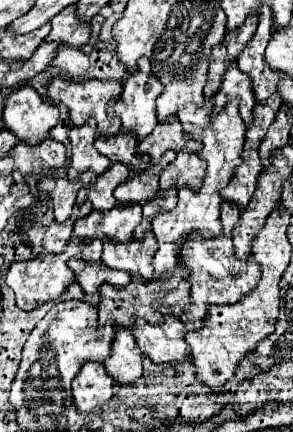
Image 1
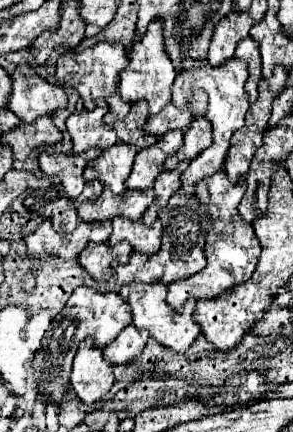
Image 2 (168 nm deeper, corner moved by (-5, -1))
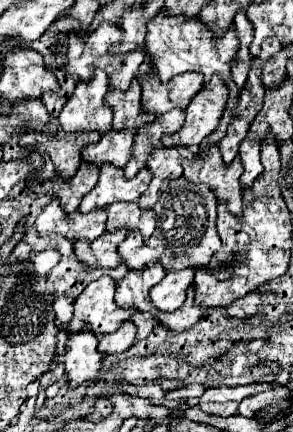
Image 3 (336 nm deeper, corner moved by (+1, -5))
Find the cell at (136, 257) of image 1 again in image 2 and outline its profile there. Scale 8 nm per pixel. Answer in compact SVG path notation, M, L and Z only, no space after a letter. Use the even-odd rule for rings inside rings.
M114 217L112 227L114 227L114 231L110 235L112 245L116 245L120 241L130 241L134 251L142 251L146 255L154 255L154 251L158 251L158 247L160 247L154 233L142 221Z

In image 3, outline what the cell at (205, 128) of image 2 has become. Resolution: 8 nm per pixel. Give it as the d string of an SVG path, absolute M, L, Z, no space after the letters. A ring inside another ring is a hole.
M214 77L208 85L202 87L202 91L196 93L192 103L186 109L186 123L184 127L174 135L164 135L162 147L194 147L200 145L206 137L210 137L222 117L222 111L226 107L228 89L224 83L220 83L218 77Z

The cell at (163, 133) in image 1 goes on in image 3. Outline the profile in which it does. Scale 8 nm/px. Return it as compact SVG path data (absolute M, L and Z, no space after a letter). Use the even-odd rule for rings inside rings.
M144 61L140 67L140 75L142 75L142 111L146 113L154 113L154 115L164 115L172 109L186 109L188 103L194 99L194 95L202 89L202 75L198 73L184 73L174 77L168 85L160 83L160 79L156 79L154 75L144 75L148 73L148 65L152 65L150 61Z

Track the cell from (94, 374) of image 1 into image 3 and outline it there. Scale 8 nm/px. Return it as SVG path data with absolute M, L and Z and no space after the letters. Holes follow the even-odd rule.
M82 331L68 337L64 367L70 389L76 389L86 381L96 379L102 367L102 355L98 351L98 339L94 333Z

